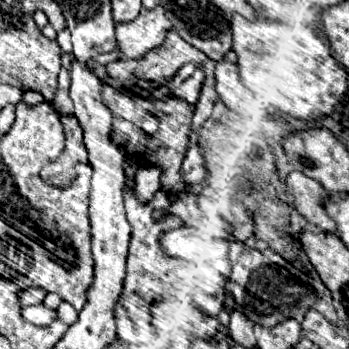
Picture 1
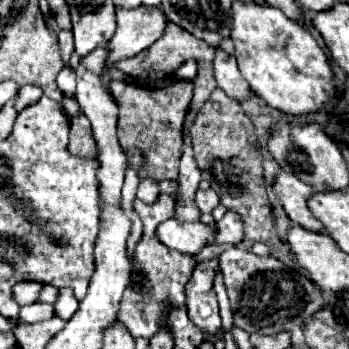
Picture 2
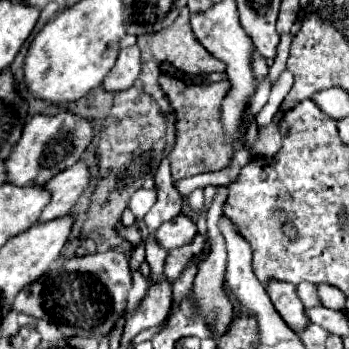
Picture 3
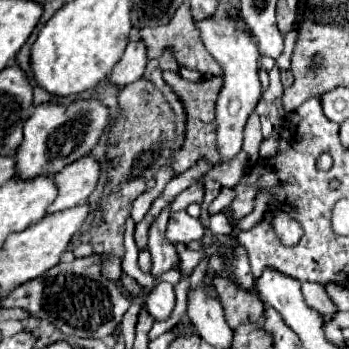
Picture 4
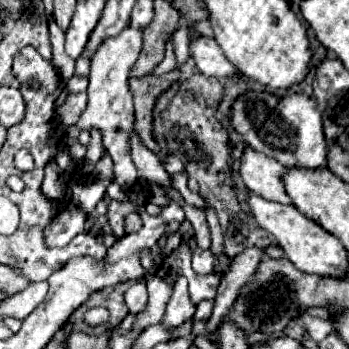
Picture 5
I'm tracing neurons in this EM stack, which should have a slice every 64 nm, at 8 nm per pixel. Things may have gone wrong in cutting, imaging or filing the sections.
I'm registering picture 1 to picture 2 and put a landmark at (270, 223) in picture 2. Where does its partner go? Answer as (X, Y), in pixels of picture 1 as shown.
(273, 217)

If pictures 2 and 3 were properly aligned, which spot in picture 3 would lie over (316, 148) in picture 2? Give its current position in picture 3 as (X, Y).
(32, 148)

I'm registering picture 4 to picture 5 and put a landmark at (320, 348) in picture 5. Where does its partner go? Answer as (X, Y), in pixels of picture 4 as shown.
(28, 348)

